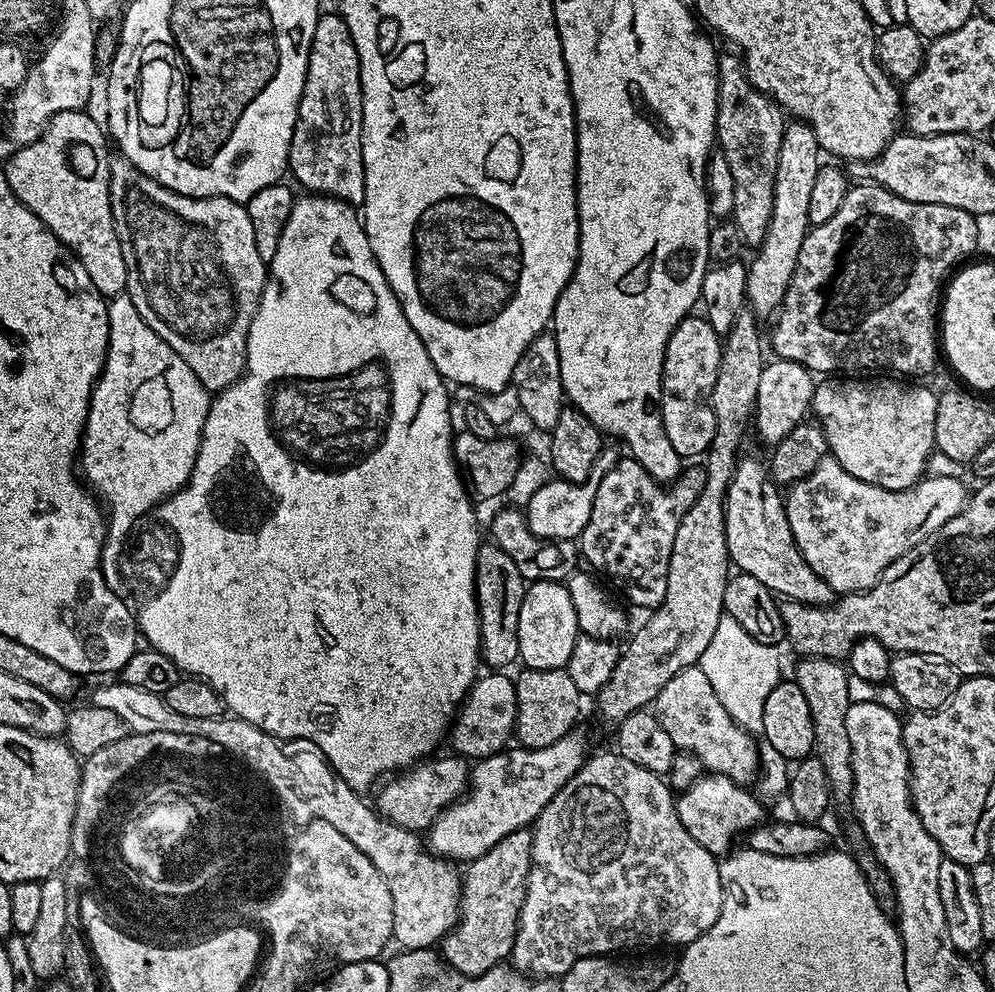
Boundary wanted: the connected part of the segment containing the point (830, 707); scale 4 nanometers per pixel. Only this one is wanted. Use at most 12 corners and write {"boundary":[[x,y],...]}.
{"boundary":[[805,656],[794,679],[814,722],[814,754],[833,801],[854,786],[850,673]]}

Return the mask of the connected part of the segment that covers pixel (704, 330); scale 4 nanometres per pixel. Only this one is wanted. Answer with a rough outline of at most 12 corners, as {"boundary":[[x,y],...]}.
{"boundary":[[700,314],[666,342],[660,413],[681,458],[703,457],[722,337]]}

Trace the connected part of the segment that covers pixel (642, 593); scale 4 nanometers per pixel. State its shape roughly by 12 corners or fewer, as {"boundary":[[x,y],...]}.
{"boundary":[[636,459],[596,484],[578,552],[630,603],[666,598],[704,470],[661,486]]}

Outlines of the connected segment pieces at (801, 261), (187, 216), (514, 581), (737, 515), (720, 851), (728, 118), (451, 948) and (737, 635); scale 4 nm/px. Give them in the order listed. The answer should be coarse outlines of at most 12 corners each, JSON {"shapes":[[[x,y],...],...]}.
{"shapes":[[[871,182],[798,250],[771,351],[936,368],[977,217]],[[110,159],[138,314],[219,394],[266,261],[245,205]],[[510,554],[476,555],[480,658],[504,670],[520,659],[526,581]],[[747,456],[724,499],[729,561],[813,608],[832,588],[794,542],[769,465]],[[725,776],[675,797],[698,846],[720,858],[765,819],[761,801]],[[719,57],[716,144],[731,223],[759,246],[786,113]],[[528,828],[467,865],[442,941],[451,971],[511,957],[531,865]],[[725,615],[698,667],[734,722],[759,729],[782,679],[773,645]]]}

